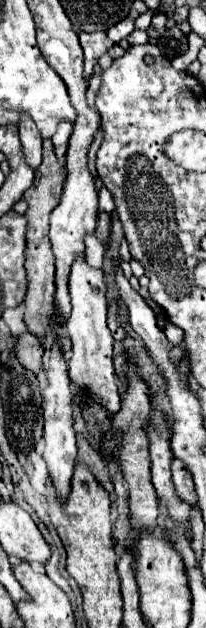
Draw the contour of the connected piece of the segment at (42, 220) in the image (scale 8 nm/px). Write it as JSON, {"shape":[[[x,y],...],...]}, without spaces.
{"shape":[[[43,140],[43,162],[41,162],[41,166],[35,170],[33,186],[23,194],[23,200],[29,204],[29,210],[27,210],[27,214],[25,214],[27,220],[29,220],[29,226],[27,226],[27,260],[25,260],[27,278],[29,278],[29,290],[27,290],[25,322],[27,322],[27,320],[33,320],[33,316],[41,316],[41,322],[43,322],[43,318],[49,318],[51,312],[53,312],[53,294],[55,294],[55,256],[53,256],[53,252],[51,252],[51,242],[49,242],[49,214],[51,214],[53,208],[59,204],[61,190],[63,190],[61,166],[59,166],[59,162],[57,162],[57,158],[55,158],[51,140]]]}

